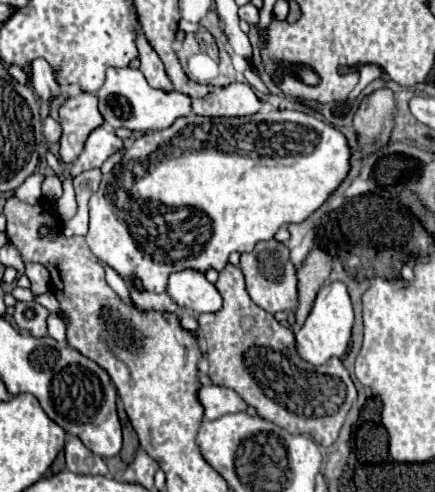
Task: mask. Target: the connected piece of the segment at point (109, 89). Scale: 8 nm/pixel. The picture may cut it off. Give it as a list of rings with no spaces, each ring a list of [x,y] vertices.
[[[124,67],[124,69],[108,69],[106,81],[98,91],[100,113],[106,123],[114,129],[126,127],[130,131],[156,131],[170,127],[178,117],[186,117],[192,113],[192,99],[180,91],[160,91],[148,85],[146,77],[140,69]]]

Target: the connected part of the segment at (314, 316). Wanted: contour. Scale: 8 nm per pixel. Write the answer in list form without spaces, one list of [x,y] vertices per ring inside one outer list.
[[[338,281],[324,285],[316,295],[316,301],[314,301],[304,325],[294,333],[298,355],[312,365],[324,365],[332,357],[342,357],[348,349],[352,323],[354,323],[354,313],[352,313],[352,303],[350,303],[346,285],[338,283]]]

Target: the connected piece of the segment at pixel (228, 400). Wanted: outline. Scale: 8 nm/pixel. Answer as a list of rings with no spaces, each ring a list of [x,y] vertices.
[[[220,385],[202,387],[198,393],[198,399],[204,405],[206,419],[218,419],[222,415],[248,409],[244,399],[240,399],[240,395],[236,395],[236,391],[232,391],[228,387],[220,387]]]

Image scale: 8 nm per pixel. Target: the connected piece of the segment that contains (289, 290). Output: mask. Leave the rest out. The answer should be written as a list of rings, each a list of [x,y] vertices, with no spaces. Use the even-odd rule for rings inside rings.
[[[264,241],[254,247],[250,253],[242,253],[240,269],[246,279],[246,289],[256,305],[266,309],[268,313],[290,311],[296,297],[296,271],[288,257],[288,247],[278,241]]]

